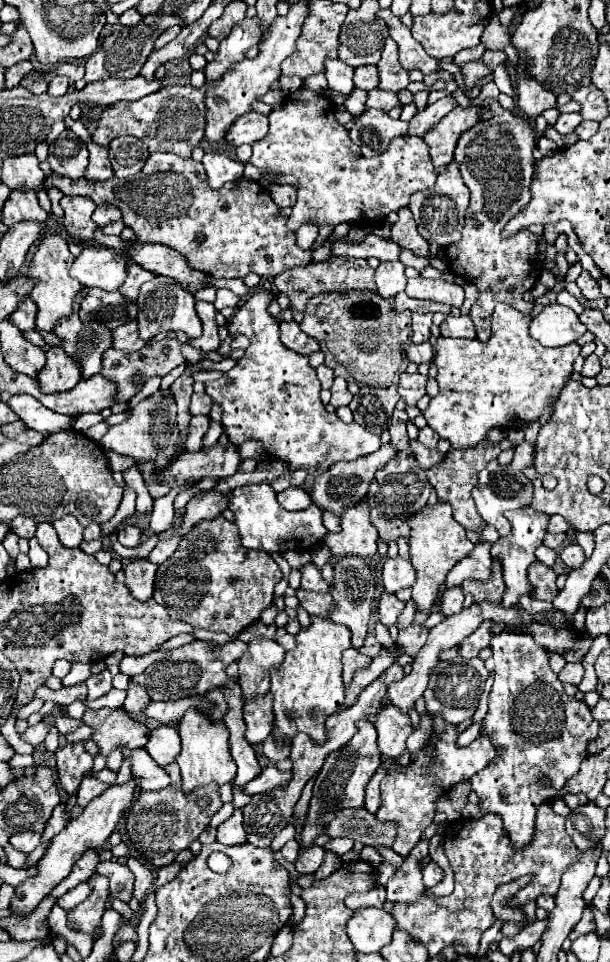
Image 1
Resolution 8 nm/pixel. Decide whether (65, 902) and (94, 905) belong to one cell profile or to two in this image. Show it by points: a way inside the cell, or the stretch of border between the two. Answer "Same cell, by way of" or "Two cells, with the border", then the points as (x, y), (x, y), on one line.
Two cells, with the border (67, 912), (69, 910), (74, 909), (74, 907), (77, 907), (80, 903), (83, 903), (87, 899), (87, 896), (90, 896), (92, 888), (89, 882)

